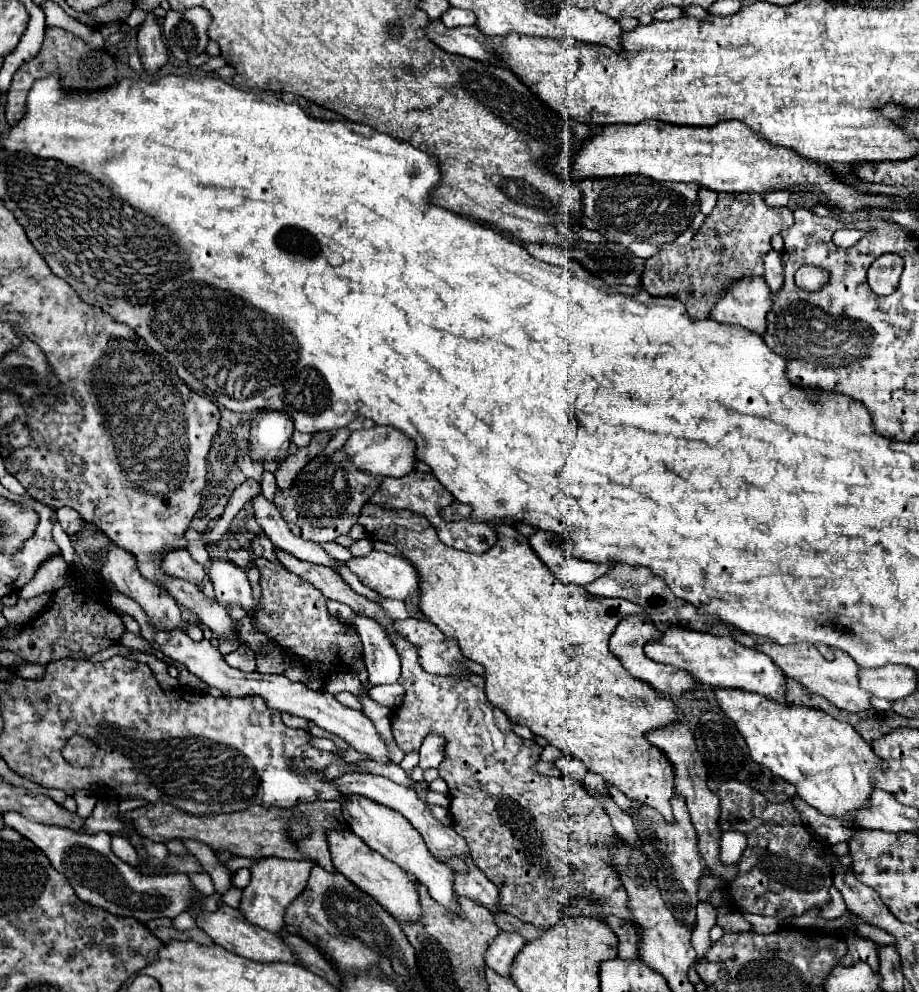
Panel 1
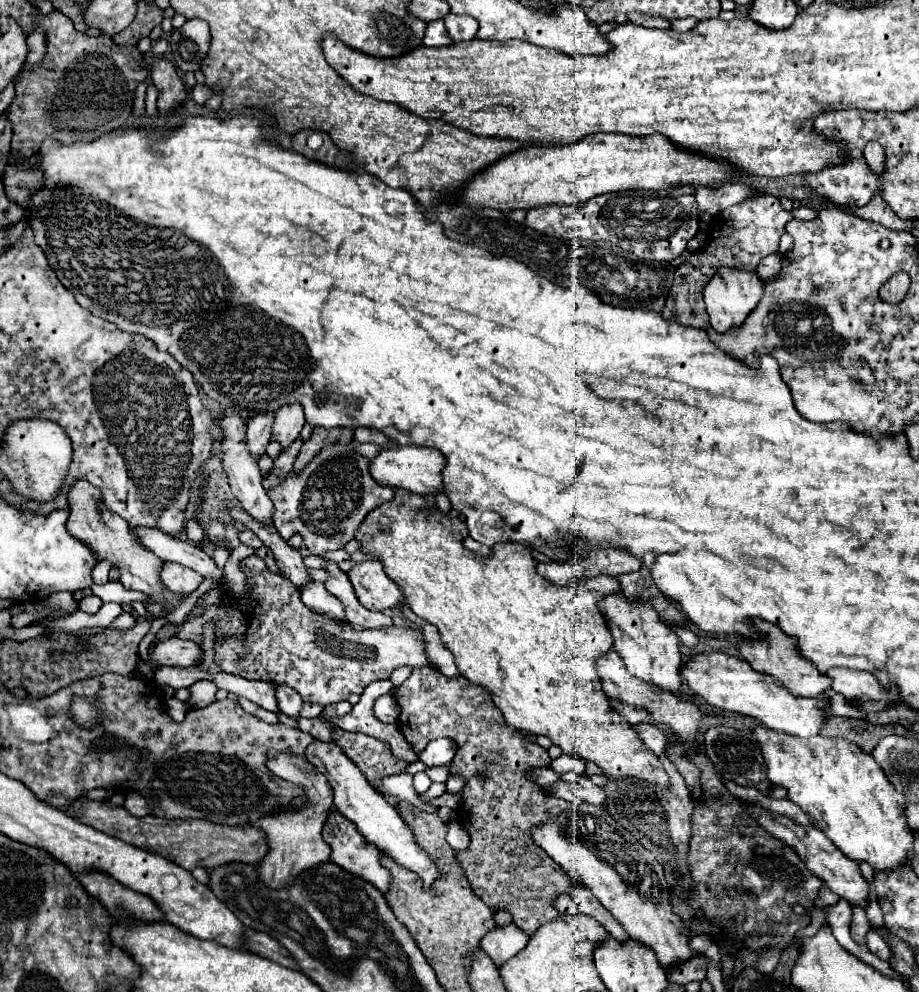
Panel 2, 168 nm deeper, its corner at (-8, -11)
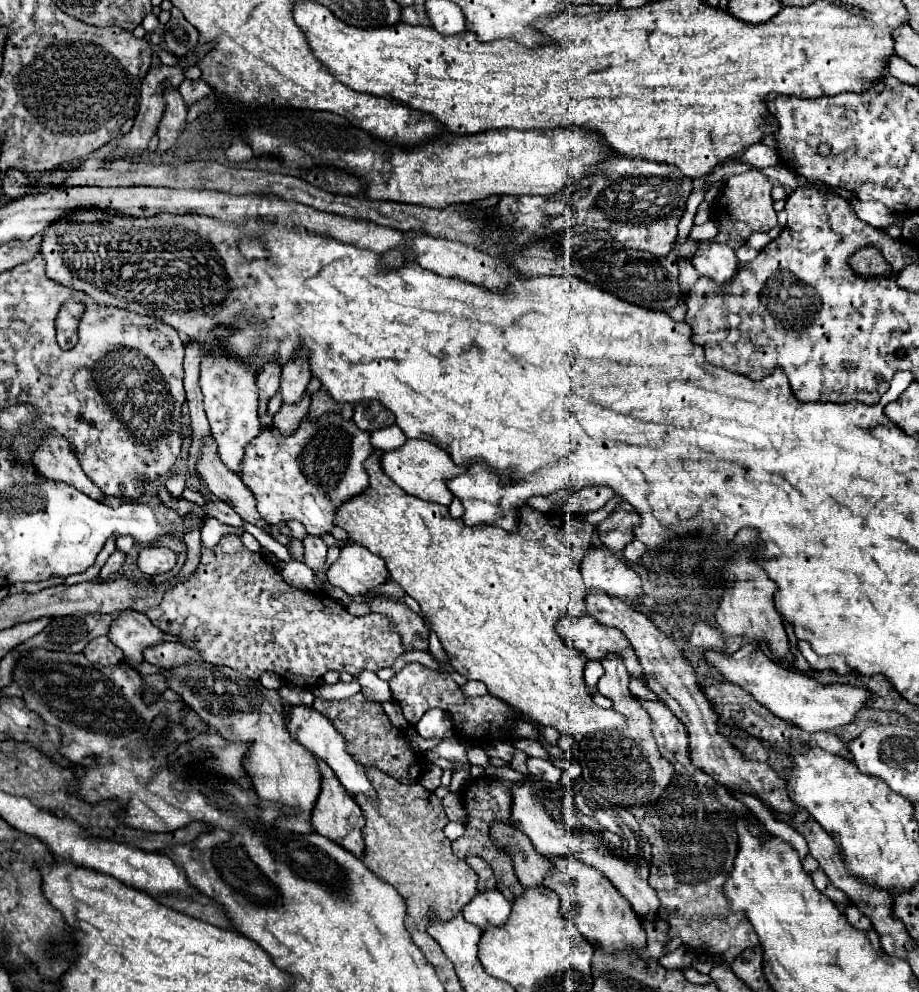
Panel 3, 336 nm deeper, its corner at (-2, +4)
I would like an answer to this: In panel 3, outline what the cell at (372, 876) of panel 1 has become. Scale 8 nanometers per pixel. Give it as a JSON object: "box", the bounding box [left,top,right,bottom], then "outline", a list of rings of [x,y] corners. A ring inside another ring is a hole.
{"box":[312,760,364,858],"outline":[[[318,760],[318,768],[322,768],[322,792],[314,804],[314,812],[312,812],[312,826],[314,832],[330,838],[332,842],[340,844],[342,848],[346,848],[348,852],[356,854],[358,858],[364,854],[364,846],[362,846],[362,828],[364,828],[364,816],[360,806],[354,802],[352,796],[346,796],[346,792],[342,792],[342,784],[338,782],[338,778],[334,776],[334,772],[328,768],[328,764],[324,764],[322,760]]]}

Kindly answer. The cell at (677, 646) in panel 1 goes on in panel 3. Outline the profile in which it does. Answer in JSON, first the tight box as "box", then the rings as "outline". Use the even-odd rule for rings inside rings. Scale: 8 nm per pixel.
{"box":[706,644,872,734],"outline":[[[746,644],[744,648],[728,656],[716,650],[708,650],[706,658],[708,658],[708,664],[720,670],[726,680],[742,686],[748,694],[756,698],[756,702],[760,702],[772,714],[776,714],[782,720],[790,720],[792,724],[800,726],[802,730],[810,734],[836,730],[836,728],[852,724],[856,718],[856,712],[862,710],[872,698],[872,692],[862,686],[822,684],[816,678],[786,670],[778,666],[776,662],[768,660],[756,644]]]}

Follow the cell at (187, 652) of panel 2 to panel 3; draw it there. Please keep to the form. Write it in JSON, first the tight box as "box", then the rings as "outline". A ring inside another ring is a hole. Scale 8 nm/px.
{"box":[108,610,162,668],"outline":[[[126,610],[122,612],[108,630],[108,638],[122,650],[125,663],[131,668],[136,668],[142,663],[142,650],[152,644],[162,642],[162,630],[158,630],[142,612]]]}

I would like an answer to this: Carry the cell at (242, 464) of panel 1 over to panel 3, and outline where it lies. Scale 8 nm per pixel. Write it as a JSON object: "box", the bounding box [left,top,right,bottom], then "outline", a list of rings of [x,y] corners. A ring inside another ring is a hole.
{"box":[258,364,280,400],"outline":[[[268,364],[268,366],[262,366],[262,374],[258,374],[258,388],[260,388],[260,398],[262,400],[270,400],[276,390],[278,390],[278,384],[280,384],[280,368],[278,364]]]}

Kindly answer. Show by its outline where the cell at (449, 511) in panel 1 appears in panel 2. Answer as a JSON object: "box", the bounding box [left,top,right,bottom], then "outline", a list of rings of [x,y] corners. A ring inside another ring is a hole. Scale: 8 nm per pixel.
{"box":[356,489,670,789],"outline":[[[396,489],[392,501],[376,507],[356,531],[362,551],[376,555],[384,563],[386,575],[402,587],[406,605],[420,619],[438,627],[440,639],[444,647],[452,651],[460,673],[468,681],[488,689],[494,705],[502,711],[510,727],[546,735],[564,753],[594,761],[610,779],[634,777],[650,781],[660,789],[670,789],[668,775],[658,757],[644,747],[644,741],[636,735],[626,717],[612,707],[608,695],[604,695],[602,679],[596,673],[596,661],[612,649],[612,635],[598,603],[608,595],[620,593],[620,581],[616,577],[598,575],[570,587],[558,587],[538,575],[536,559],[528,545],[498,543],[490,557],[478,557],[468,553],[462,545],[462,539],[468,536],[466,523],[456,513],[428,511],[420,495],[402,489]]]}

